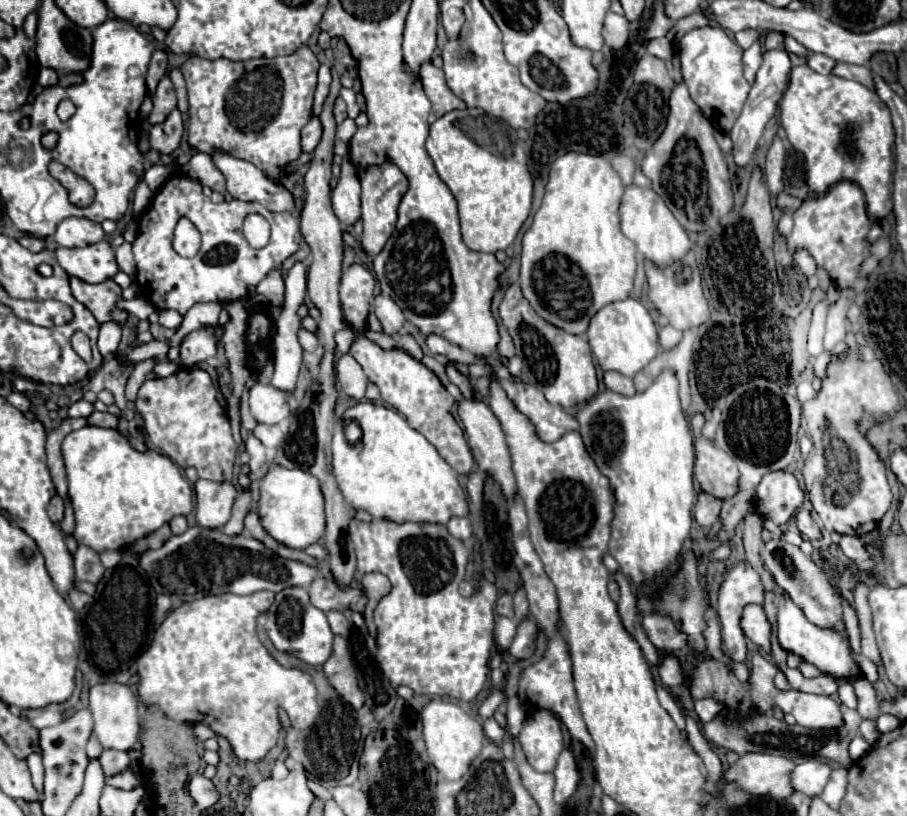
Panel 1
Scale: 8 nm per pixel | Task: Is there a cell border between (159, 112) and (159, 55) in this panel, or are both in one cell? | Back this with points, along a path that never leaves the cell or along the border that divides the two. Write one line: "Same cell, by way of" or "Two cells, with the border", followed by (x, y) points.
Two cells, with the border (151, 95), (156, 91), (158, 82), (160, 82), (160, 80), (165, 75), (168, 74)

